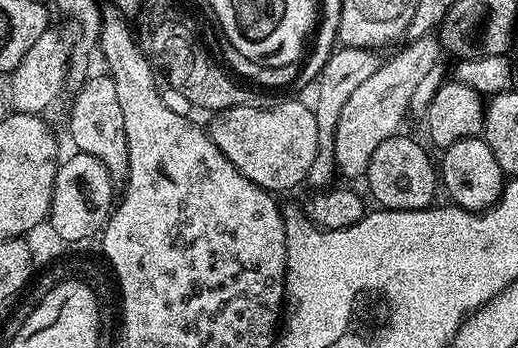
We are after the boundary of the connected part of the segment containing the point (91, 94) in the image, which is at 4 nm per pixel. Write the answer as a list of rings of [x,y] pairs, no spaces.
[[[108,76],[102,78],[87,77],[74,92],[74,103],[70,106],[70,138],[74,141],[73,149],[80,154],[96,156],[104,168],[116,180],[125,179],[128,172],[128,136],[124,136],[124,116],[120,113],[120,100],[116,97],[116,84]]]

